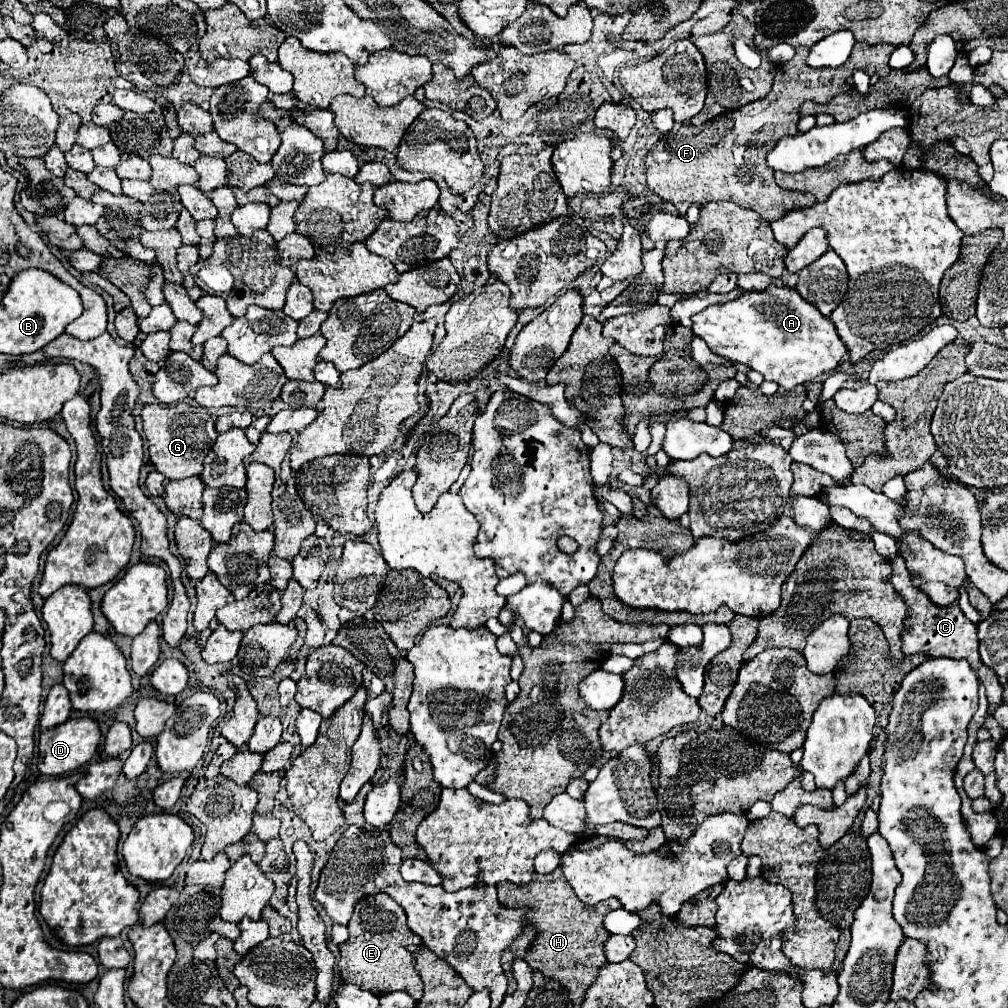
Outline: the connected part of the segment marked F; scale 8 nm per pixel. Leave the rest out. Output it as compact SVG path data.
M798 47L800 55L796 55L792 61L784 63L778 67L772 91L756 103L748 103L736 111L724 113L720 117L714 117L698 127L694 125L678 125L670 133L666 133L648 153L646 157L646 179L648 179L648 189L660 195L664 201L670 201L676 209L678 215L684 215L690 205L706 205L710 201L732 201L744 209L752 209L760 213L766 221L776 221L790 213L792 209L804 209L814 205L812 195L804 193L790 193L774 185L774 171L766 165L766 153L774 149L778 139L786 135L794 135L798 131L798 121L800 121L800 105L804 101L814 101L814 103L828 103L832 97L840 93L840 85L850 83L852 71L844 71L844 67L836 69L812 69L806 65L806 57L802 55L802 47Z

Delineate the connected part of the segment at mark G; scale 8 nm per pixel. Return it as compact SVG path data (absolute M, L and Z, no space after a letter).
M178 403L170 407L162 405L146 405L140 413L144 435L148 439L150 463L162 473L166 479L186 479L202 473L202 461L210 453L218 433L214 429L214 421L206 409L194 407L188 403Z

